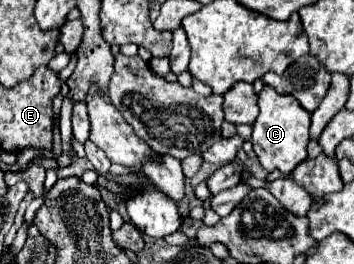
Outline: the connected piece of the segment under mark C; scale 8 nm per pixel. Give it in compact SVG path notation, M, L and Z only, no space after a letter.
M264 87L258 95L260 113L252 125L252 149L266 171L278 169L290 175L294 167L306 159L306 145L310 141L310 113L300 107L300 103L290 95L278 95L272 87Z

